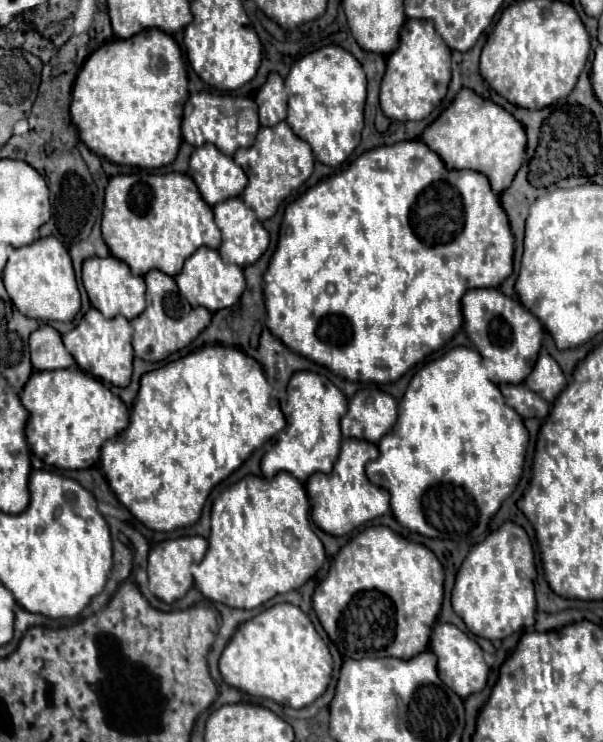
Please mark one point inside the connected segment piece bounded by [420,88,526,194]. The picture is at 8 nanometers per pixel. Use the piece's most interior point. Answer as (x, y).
(474, 133)

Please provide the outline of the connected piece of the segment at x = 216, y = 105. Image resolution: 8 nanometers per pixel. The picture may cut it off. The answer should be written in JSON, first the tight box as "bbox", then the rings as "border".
{"bbox":[182,92,260,156],"border":[[[196,92],[190,96],[184,108],[182,136],[192,146],[202,146],[206,142],[214,144],[220,152],[232,156],[242,146],[252,146],[256,132],[260,130],[258,122],[258,106],[254,106],[252,98],[234,96],[234,94],[212,94],[212,92]]]}

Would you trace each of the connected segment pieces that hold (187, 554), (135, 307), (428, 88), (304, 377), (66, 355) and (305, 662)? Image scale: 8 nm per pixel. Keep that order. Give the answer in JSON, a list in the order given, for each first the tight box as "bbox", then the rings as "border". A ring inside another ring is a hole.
[{"bbox":[148,536,208,602],"border":[[[180,536],[180,538],[164,540],[158,546],[154,546],[148,556],[148,580],[150,580],[152,594],[164,602],[182,598],[194,584],[192,564],[196,564],[204,558],[206,548],[208,548],[208,542],[202,536]]]},{"bbox":[82,256,146,320],"border":[[[92,256],[84,260],[82,264],[82,282],[88,292],[88,298],[94,308],[98,308],[106,318],[112,318],[116,314],[122,314],[124,318],[132,320],[144,310],[144,294],[146,294],[146,284],[142,276],[134,276],[130,266],[114,256]]]},{"bbox":[380,20,450,120],"border":[[[406,20],[400,30],[400,42],[386,58],[386,74],[382,78],[380,106],[392,120],[422,120],[446,96],[450,82],[450,48],[438,38],[432,22]]]},{"bbox":[262,372,346,482],"border":[[[314,372],[294,374],[288,384],[288,424],[284,434],[280,434],[280,442],[276,440],[264,454],[262,476],[272,478],[286,470],[304,482],[314,472],[328,474],[330,466],[334,466],[334,458],[338,458],[338,446],[342,442],[340,418],[346,412],[346,406],[346,396],[326,376]]]},{"bbox":[30,324,76,370],"border":[[[40,324],[38,330],[30,334],[30,358],[34,370],[72,368],[76,364],[72,354],[64,348],[60,334],[48,324]]]},{"bbox":[220,604,332,708],"border":[[[276,604],[236,630],[222,652],[220,674],[230,686],[252,696],[304,708],[326,690],[332,674],[332,656],[312,620],[298,606]]]}]

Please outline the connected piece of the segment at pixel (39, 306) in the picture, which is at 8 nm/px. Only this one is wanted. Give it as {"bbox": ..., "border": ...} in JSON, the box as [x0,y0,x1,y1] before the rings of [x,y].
{"bbox":[2,238,80,322],"border":[[[38,238],[32,244],[14,248],[8,256],[8,262],[2,272],[4,286],[14,306],[28,318],[36,320],[60,320],[70,322],[80,310],[80,292],[72,268],[72,260],[64,244],[54,238]]]}

